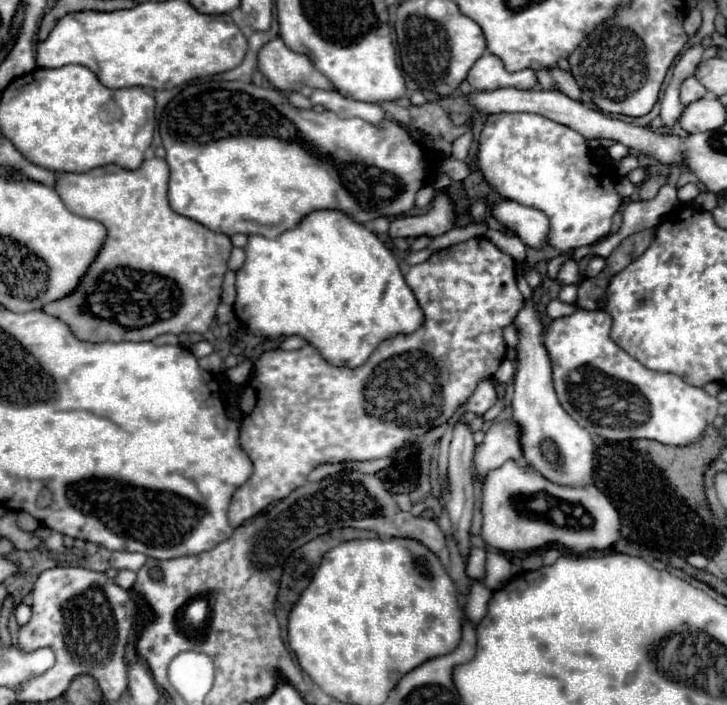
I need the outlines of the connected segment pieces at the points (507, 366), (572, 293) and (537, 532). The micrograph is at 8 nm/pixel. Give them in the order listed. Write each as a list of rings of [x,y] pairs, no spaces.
[[[505,359],[501,363],[499,369],[496,371],[493,378],[498,382],[502,384],[508,385],[513,377],[514,374],[514,366],[513,363]]]
[[[576,285],[562,287],[558,298],[565,303],[575,305],[578,298],[578,287]]]
[[[507,461],[503,467],[489,473],[483,483],[483,529],[481,537],[487,545],[501,551],[533,551],[549,545],[563,545],[573,553],[585,553],[591,549],[609,549],[621,539],[621,517],[613,503],[593,483],[581,487],[565,487],[545,479],[537,471],[525,471],[515,461]]]

